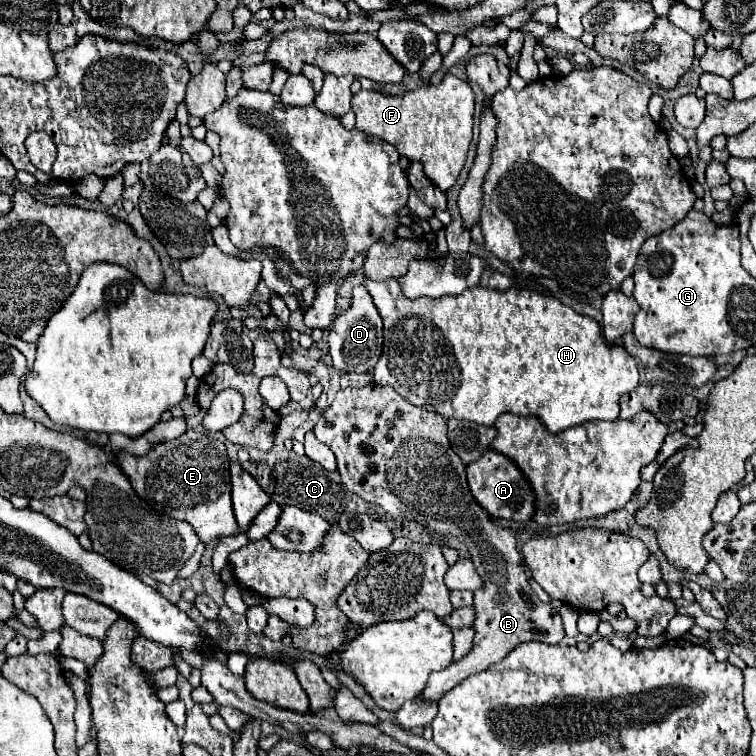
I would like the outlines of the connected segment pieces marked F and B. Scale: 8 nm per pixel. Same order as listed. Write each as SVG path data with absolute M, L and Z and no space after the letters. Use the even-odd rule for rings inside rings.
M446 73L438 85L422 85L404 95L360 91L352 97L352 111L356 113L356 129L392 143L410 161L420 161L424 173L442 191L456 183L466 161L474 123L474 91L466 81Z
M464 485L464 517L456 513L456 517L424 517L424 513L416 513L416 521L434 529L440 535L456 535L460 533L460 541L468 547L476 573L482 577L484 587L474 591L474 607L476 607L476 637L474 647L468 657L462 661L454 661L448 669L432 673L424 693L420 697L428 697L430 701L438 701L446 691L464 681L470 675L476 675L490 665L502 661L512 649L526 641L542 641L548 645L558 645L564 639L564 629L558 611L552 605L546 605L538 599L538 595L528 585L526 573L520 565L520 555L516 551L516 533L512 529L504 529L496 525L492 517L488 517L486 509L476 503L470 493L470 487Z

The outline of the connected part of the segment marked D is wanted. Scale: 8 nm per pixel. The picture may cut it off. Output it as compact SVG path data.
M358 285L352 291L352 301L348 309L342 309L332 323L328 333L328 345L332 355L332 365L340 371L354 371L354 373L368 373L374 369L380 353L382 353L382 317L370 297L370 293Z

